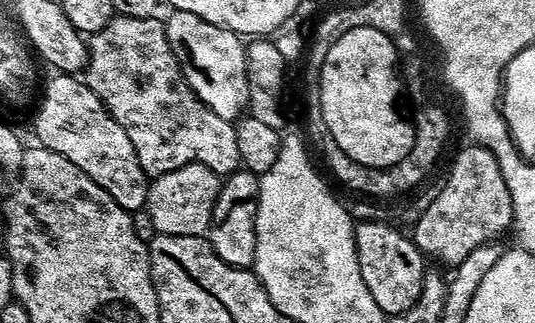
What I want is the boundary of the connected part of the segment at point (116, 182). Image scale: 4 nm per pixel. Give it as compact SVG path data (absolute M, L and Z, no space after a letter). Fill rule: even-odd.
M61 72L53 76L55 78L47 84L46 91L38 102L38 111L34 114L34 134L38 137L35 139L52 152L60 152L64 160L72 160L72 164L76 164L80 172L96 180L96 184L100 184L100 188L104 188L104 192L108 192L108 196L112 196L112 200L116 200L116 204L123 206L125 210L133 212L143 209L146 206L146 197L149 196L150 182L146 178L141 160L138 159L138 150L130 139L133 138L131 131L124 129L107 112L105 104L87 88L81 77Z

